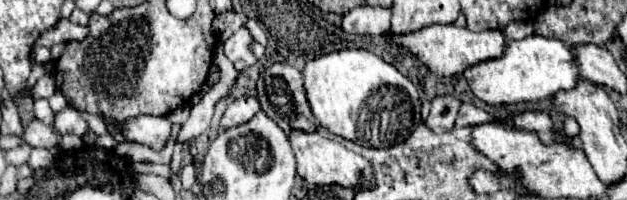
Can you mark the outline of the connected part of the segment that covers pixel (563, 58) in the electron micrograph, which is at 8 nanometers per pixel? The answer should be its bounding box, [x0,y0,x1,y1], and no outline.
[463,36,581,106]

